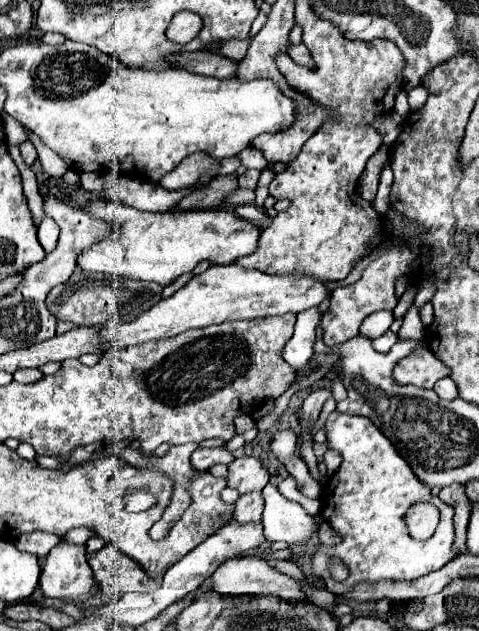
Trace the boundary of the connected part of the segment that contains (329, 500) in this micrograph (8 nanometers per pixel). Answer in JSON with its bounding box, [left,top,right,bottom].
[311,410,457,596]

